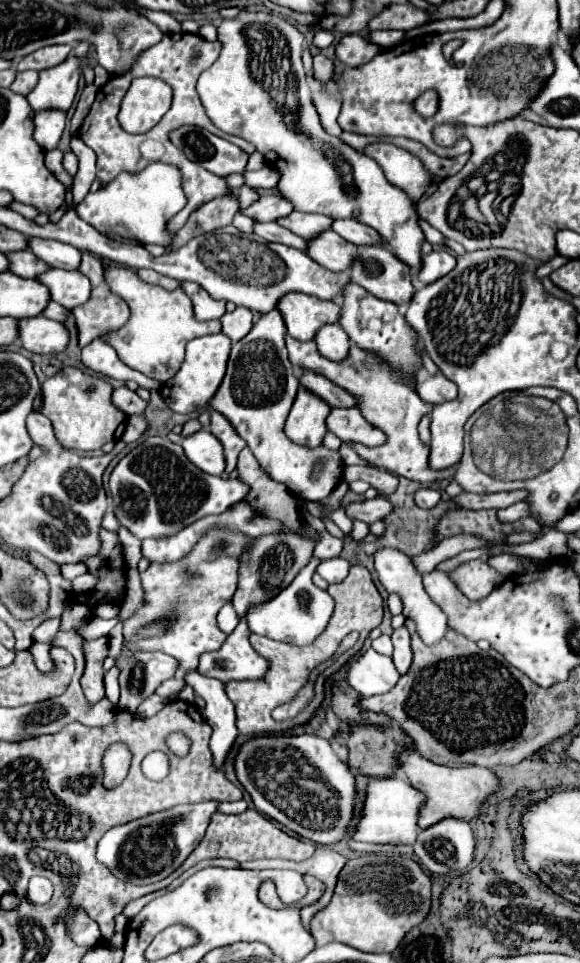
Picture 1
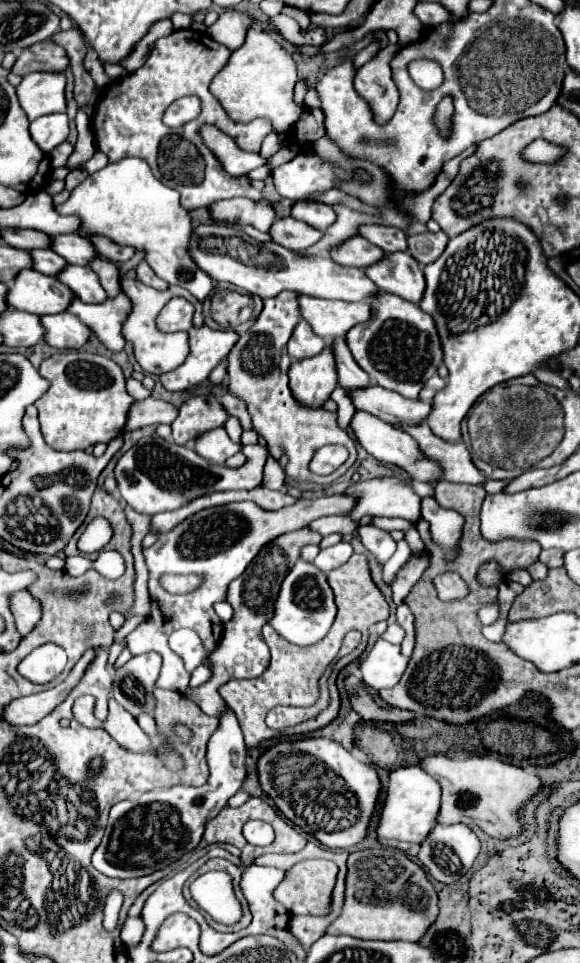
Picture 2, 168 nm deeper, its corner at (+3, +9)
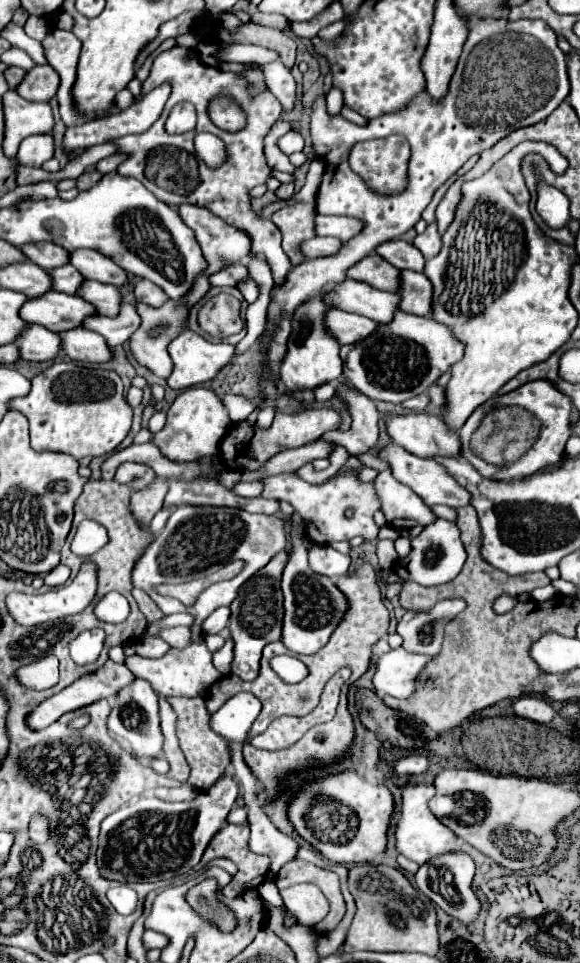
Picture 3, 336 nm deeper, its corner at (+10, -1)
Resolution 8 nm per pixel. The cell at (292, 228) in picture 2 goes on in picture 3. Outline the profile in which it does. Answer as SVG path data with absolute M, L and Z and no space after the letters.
M314 236L306 242L302 242L302 246L298 246L300 254L306 256L306 258L318 258L318 256L330 256L330 254L336 254L340 250L342 242L338 238L320 238L320 236Z

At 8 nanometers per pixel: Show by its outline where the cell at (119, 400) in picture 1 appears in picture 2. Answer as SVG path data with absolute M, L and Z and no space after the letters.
M127 380L127 392L135 398L135 400L145 400L145 398L149 398L151 396L151 392L141 384L141 382L137 382L137 380Z

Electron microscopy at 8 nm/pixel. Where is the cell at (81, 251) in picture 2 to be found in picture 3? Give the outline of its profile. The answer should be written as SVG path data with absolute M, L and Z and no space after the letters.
M74 250L70 252L70 264L86 278L86 280L98 280L102 284L122 286L126 284L126 272L116 266L110 258L102 256L94 250Z

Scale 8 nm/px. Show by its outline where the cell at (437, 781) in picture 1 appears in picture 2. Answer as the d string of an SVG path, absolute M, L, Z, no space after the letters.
M429 756L421 760L421 768L425 768L435 780L439 780L443 788L441 816L437 822L461 822L467 826L477 826L487 836L497 840L509 840L523 832L519 812L523 810L525 802L543 788L539 776L493 756L473 756L457 760L447 756Z

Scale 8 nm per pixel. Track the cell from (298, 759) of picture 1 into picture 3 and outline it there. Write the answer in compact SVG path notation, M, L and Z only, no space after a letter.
M346 770L320 780L304 782L288 802L288 820L312 848L330 862L372 862L386 850L386 830L394 800L384 784L370 784Z

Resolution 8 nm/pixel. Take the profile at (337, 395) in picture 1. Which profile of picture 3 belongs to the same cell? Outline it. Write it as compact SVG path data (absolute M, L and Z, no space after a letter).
M386 412L382 414L386 422L388 436L392 438L394 444L406 448L408 452L420 456L420 458L434 458L434 456L454 456L460 458L460 440L458 432L448 430L448 426L432 414L392 414Z

